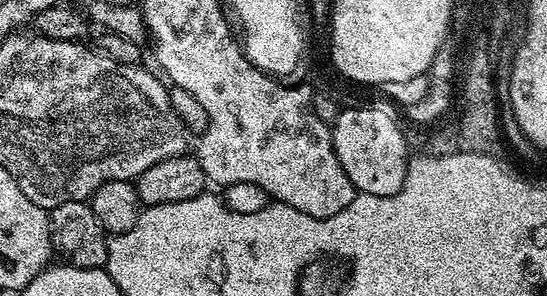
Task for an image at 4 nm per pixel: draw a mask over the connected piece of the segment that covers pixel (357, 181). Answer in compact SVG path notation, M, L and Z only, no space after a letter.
M347 107L331 124L332 144L346 169L346 177L361 195L390 197L402 189L408 172L410 148L404 135L405 128L388 111L380 107Z

